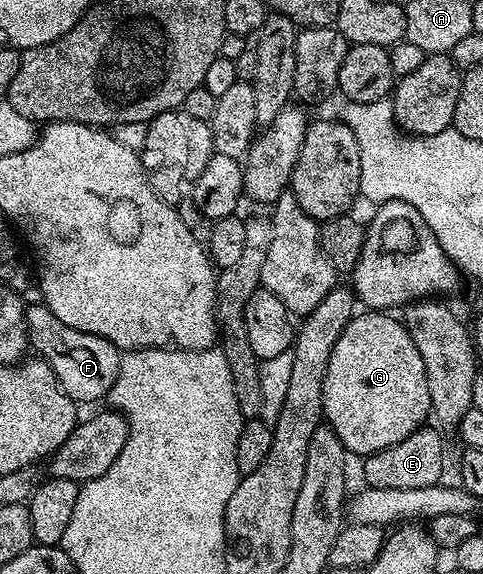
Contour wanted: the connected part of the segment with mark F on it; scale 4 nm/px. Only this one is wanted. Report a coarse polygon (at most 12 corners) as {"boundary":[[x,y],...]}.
{"boundary":[[26,305],[25,331],[67,397],[104,399],[122,351]]}

